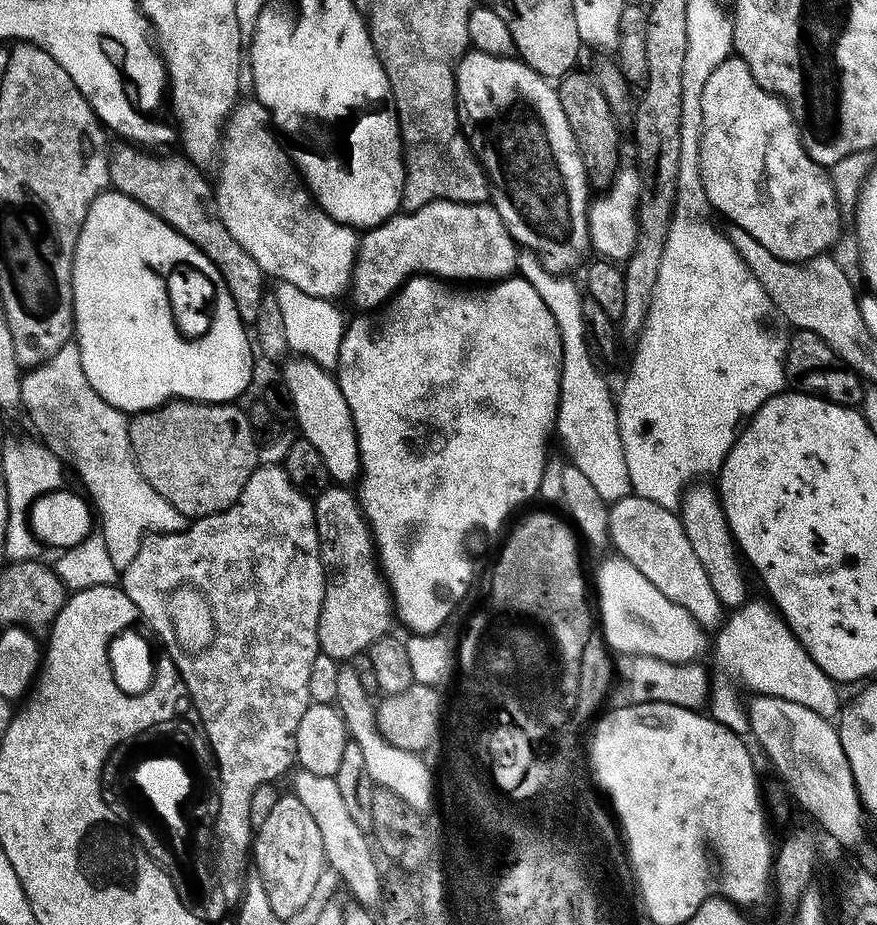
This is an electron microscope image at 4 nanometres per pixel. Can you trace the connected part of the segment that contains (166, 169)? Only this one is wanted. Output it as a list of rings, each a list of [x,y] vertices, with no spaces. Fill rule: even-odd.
[[[124,142],[121,145],[121,148],[113,147],[108,157],[109,185],[115,191],[134,198],[134,202],[146,206],[146,210],[150,210],[158,218],[162,218],[162,222],[166,222],[171,228],[178,230],[178,234],[182,234],[190,243],[198,246],[198,250],[202,250],[202,254],[206,254],[206,258],[210,258],[210,262],[214,262],[218,274],[224,279],[224,285],[230,290],[230,294],[238,306],[238,314],[246,322],[255,321],[260,297],[266,292],[266,288],[263,288],[266,277],[264,271],[258,266],[258,262],[254,262],[254,258],[250,258],[250,254],[246,254],[246,250],[242,250],[242,246],[238,246],[237,240],[230,235],[230,230],[226,230],[226,226],[222,226],[220,217],[216,215],[213,205],[210,203],[209,177],[207,180],[204,177],[205,173],[183,154],[160,156],[164,154],[145,150],[131,142]]]

